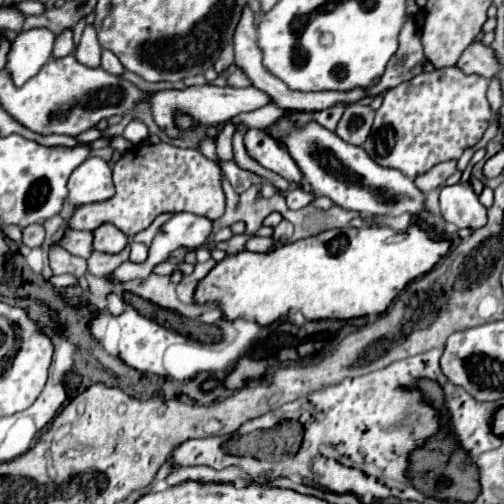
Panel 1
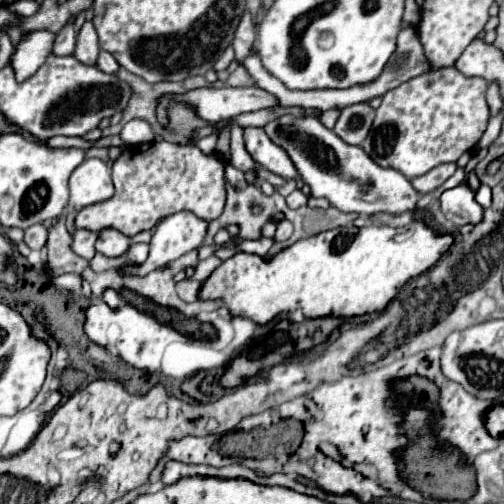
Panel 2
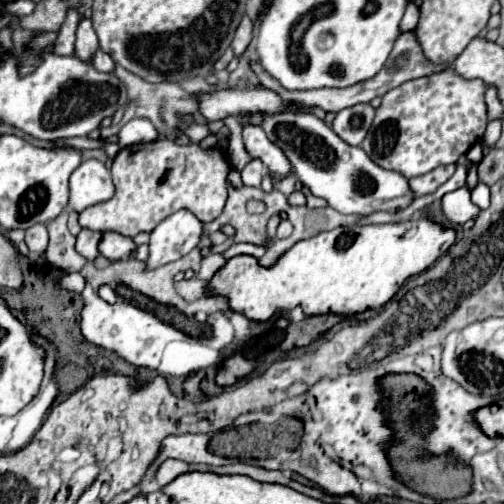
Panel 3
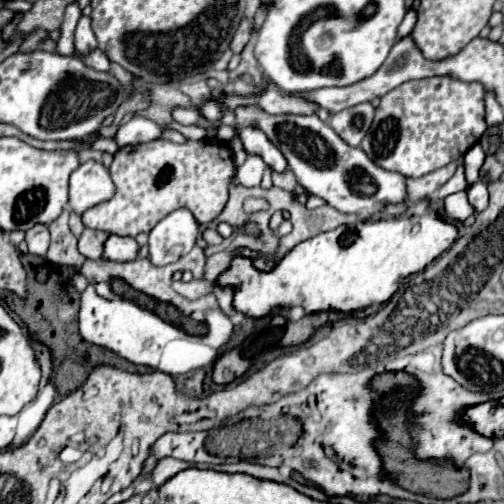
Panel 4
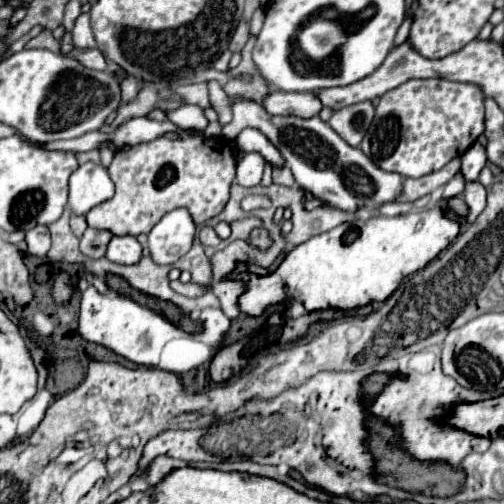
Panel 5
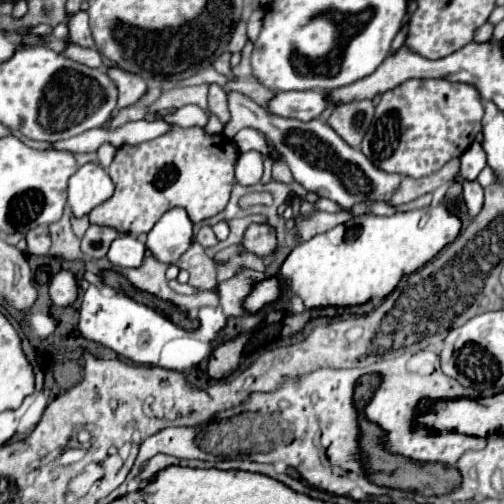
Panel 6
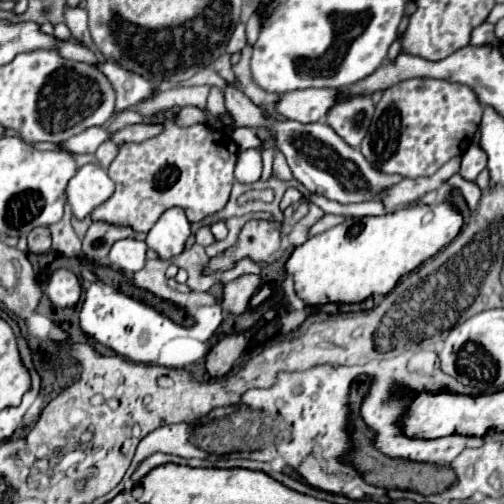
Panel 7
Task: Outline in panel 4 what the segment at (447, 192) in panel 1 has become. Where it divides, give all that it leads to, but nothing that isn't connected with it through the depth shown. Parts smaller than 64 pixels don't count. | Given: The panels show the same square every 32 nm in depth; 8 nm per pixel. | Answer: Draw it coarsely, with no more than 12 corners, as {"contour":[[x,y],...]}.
{"contour":[[466,190],[446,196],[448,218],[466,222],[476,214],[468,202]]}

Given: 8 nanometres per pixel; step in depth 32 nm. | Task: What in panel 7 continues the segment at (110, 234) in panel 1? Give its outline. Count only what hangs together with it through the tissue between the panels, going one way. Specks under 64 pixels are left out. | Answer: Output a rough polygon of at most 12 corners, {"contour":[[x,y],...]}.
{"contour":[[114,242],[110,266],[136,272],[146,262],[146,242]]}

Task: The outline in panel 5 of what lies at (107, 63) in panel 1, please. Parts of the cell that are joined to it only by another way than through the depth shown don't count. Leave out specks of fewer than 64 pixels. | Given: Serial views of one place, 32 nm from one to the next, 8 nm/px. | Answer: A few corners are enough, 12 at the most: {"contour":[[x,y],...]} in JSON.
{"contour":[[98,48],[78,50],[70,56],[86,68],[106,70],[106,58]]}

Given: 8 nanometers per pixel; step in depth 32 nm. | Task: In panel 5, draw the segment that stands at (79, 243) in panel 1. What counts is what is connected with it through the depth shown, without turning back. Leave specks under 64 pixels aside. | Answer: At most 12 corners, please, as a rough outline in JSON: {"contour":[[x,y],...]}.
{"contour":[[86,228],[80,238],[80,252],[88,258],[102,258],[108,230]]}

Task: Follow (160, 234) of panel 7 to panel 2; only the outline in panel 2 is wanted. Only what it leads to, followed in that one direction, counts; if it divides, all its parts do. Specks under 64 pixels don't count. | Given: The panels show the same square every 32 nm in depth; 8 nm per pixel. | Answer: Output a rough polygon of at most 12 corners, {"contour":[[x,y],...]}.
{"contour":[[176,212],[158,226],[136,276],[200,248],[208,222]]}

